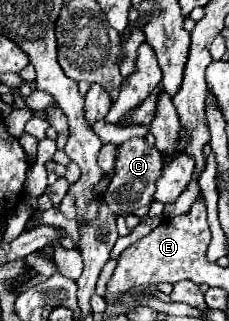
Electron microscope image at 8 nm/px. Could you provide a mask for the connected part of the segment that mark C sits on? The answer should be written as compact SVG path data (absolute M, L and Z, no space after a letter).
M131 138L127 142L123 142L119 146L119 156L117 156L117 164L115 164L115 176L107 188L105 194L105 202L109 204L111 212L119 214L131 214L133 210L141 208L141 206L149 206L153 202L153 194L155 194L155 182L161 176L165 162L163 156L157 148L149 146L147 140L143 138Z

